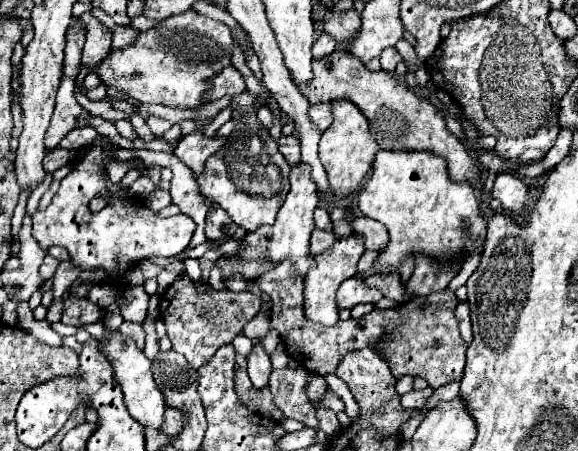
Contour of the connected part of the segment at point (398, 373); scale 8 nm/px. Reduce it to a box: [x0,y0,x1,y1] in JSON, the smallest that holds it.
[256,260,466,388]

